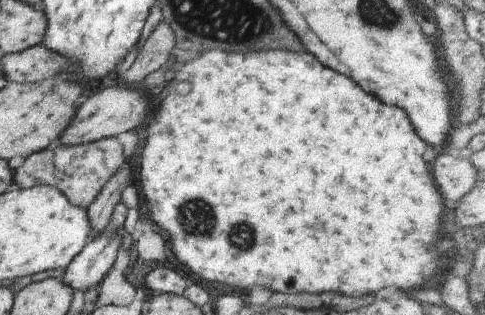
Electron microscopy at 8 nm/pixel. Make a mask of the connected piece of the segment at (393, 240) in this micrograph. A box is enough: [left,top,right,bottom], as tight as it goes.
[139,50,445,296]

